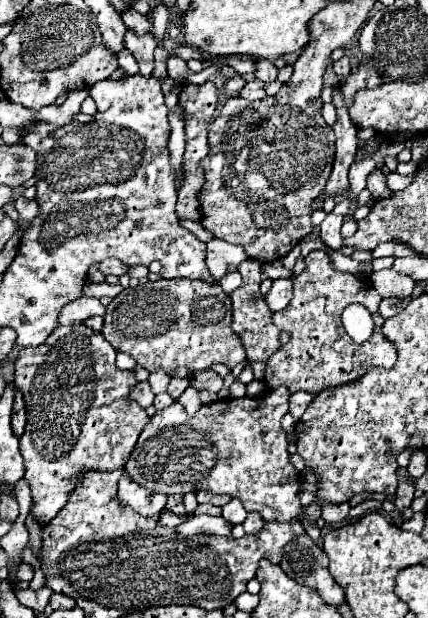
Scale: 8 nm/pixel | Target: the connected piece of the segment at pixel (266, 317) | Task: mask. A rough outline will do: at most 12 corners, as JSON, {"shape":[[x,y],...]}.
{"shape":[[238,264],[232,330],[248,362],[266,362],[282,330],[260,292],[262,266]]}

